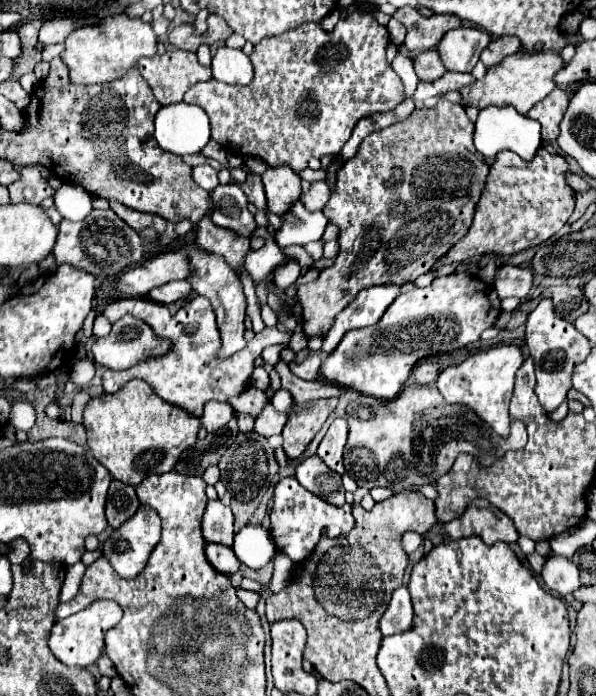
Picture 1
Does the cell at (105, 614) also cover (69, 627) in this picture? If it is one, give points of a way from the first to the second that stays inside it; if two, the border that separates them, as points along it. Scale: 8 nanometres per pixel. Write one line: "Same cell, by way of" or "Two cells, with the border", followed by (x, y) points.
Same cell, by way of (86, 616)

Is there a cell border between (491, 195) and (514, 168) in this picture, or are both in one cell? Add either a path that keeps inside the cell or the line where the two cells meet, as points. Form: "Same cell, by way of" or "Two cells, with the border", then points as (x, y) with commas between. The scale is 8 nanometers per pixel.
Same cell, by way of (499, 179)

